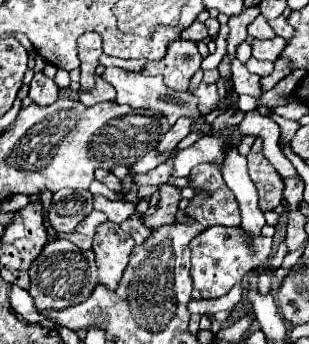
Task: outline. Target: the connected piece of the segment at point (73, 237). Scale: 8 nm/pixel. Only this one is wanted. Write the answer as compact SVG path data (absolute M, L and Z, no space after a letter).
M92 210L92 212L82 220L82 224L76 226L74 232L64 234L64 236L58 236L58 238L66 238L66 240L70 240L70 242L76 244L80 250L90 250L94 232L96 232L96 228L98 228L104 220L106 220L106 214L104 214L104 212Z

